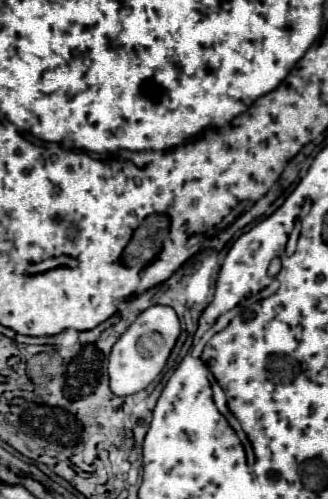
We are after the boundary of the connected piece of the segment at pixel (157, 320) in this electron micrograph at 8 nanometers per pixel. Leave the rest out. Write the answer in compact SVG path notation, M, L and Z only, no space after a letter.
M154 305L142 311L142 315L138 315L138 319L128 327L128 331L112 347L110 363L108 363L112 393L118 397L124 397L124 395L132 395L146 389L164 369L166 359L178 335L180 335L180 321L172 307Z

